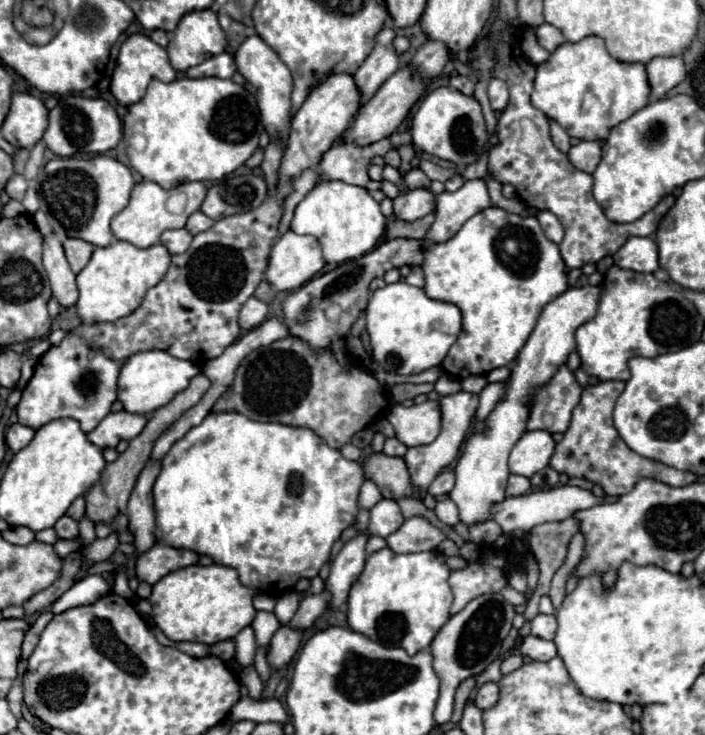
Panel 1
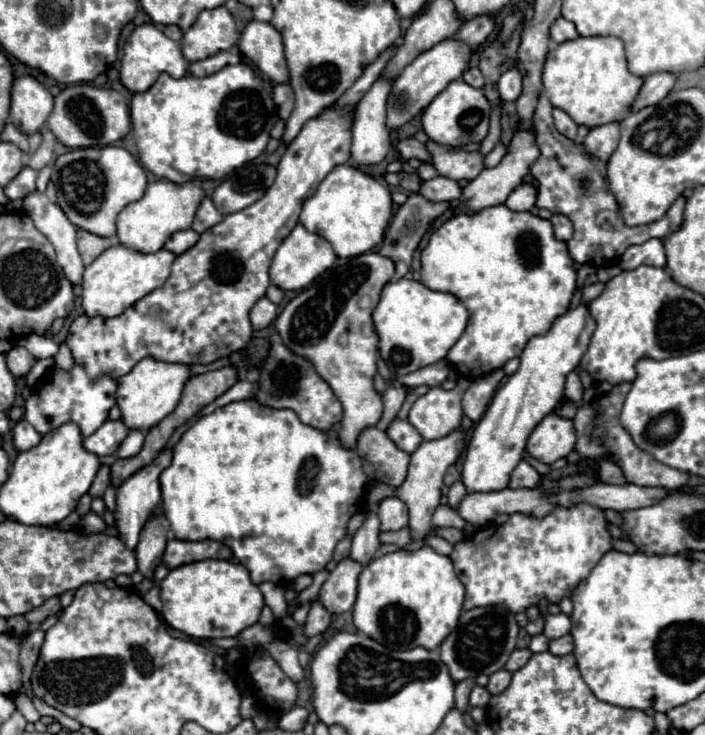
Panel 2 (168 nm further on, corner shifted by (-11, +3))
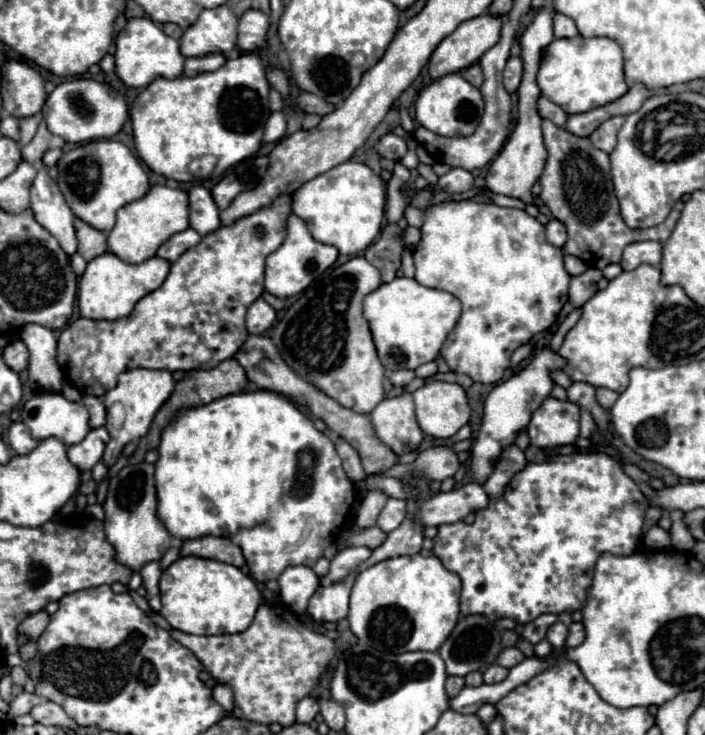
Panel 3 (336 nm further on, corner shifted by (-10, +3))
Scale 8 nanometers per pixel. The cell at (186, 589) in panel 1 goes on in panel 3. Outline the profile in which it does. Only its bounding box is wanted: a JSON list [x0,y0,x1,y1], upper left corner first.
[160,557,262,635]

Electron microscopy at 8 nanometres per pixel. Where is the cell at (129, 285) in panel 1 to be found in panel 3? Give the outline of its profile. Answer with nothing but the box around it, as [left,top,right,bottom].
[78,253,170,319]

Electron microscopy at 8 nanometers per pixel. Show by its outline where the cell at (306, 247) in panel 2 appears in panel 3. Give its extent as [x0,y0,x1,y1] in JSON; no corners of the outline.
[264,213,338,299]

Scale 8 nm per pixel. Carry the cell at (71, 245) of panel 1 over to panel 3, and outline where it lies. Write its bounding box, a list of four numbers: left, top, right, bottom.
[74,219,108,261]

